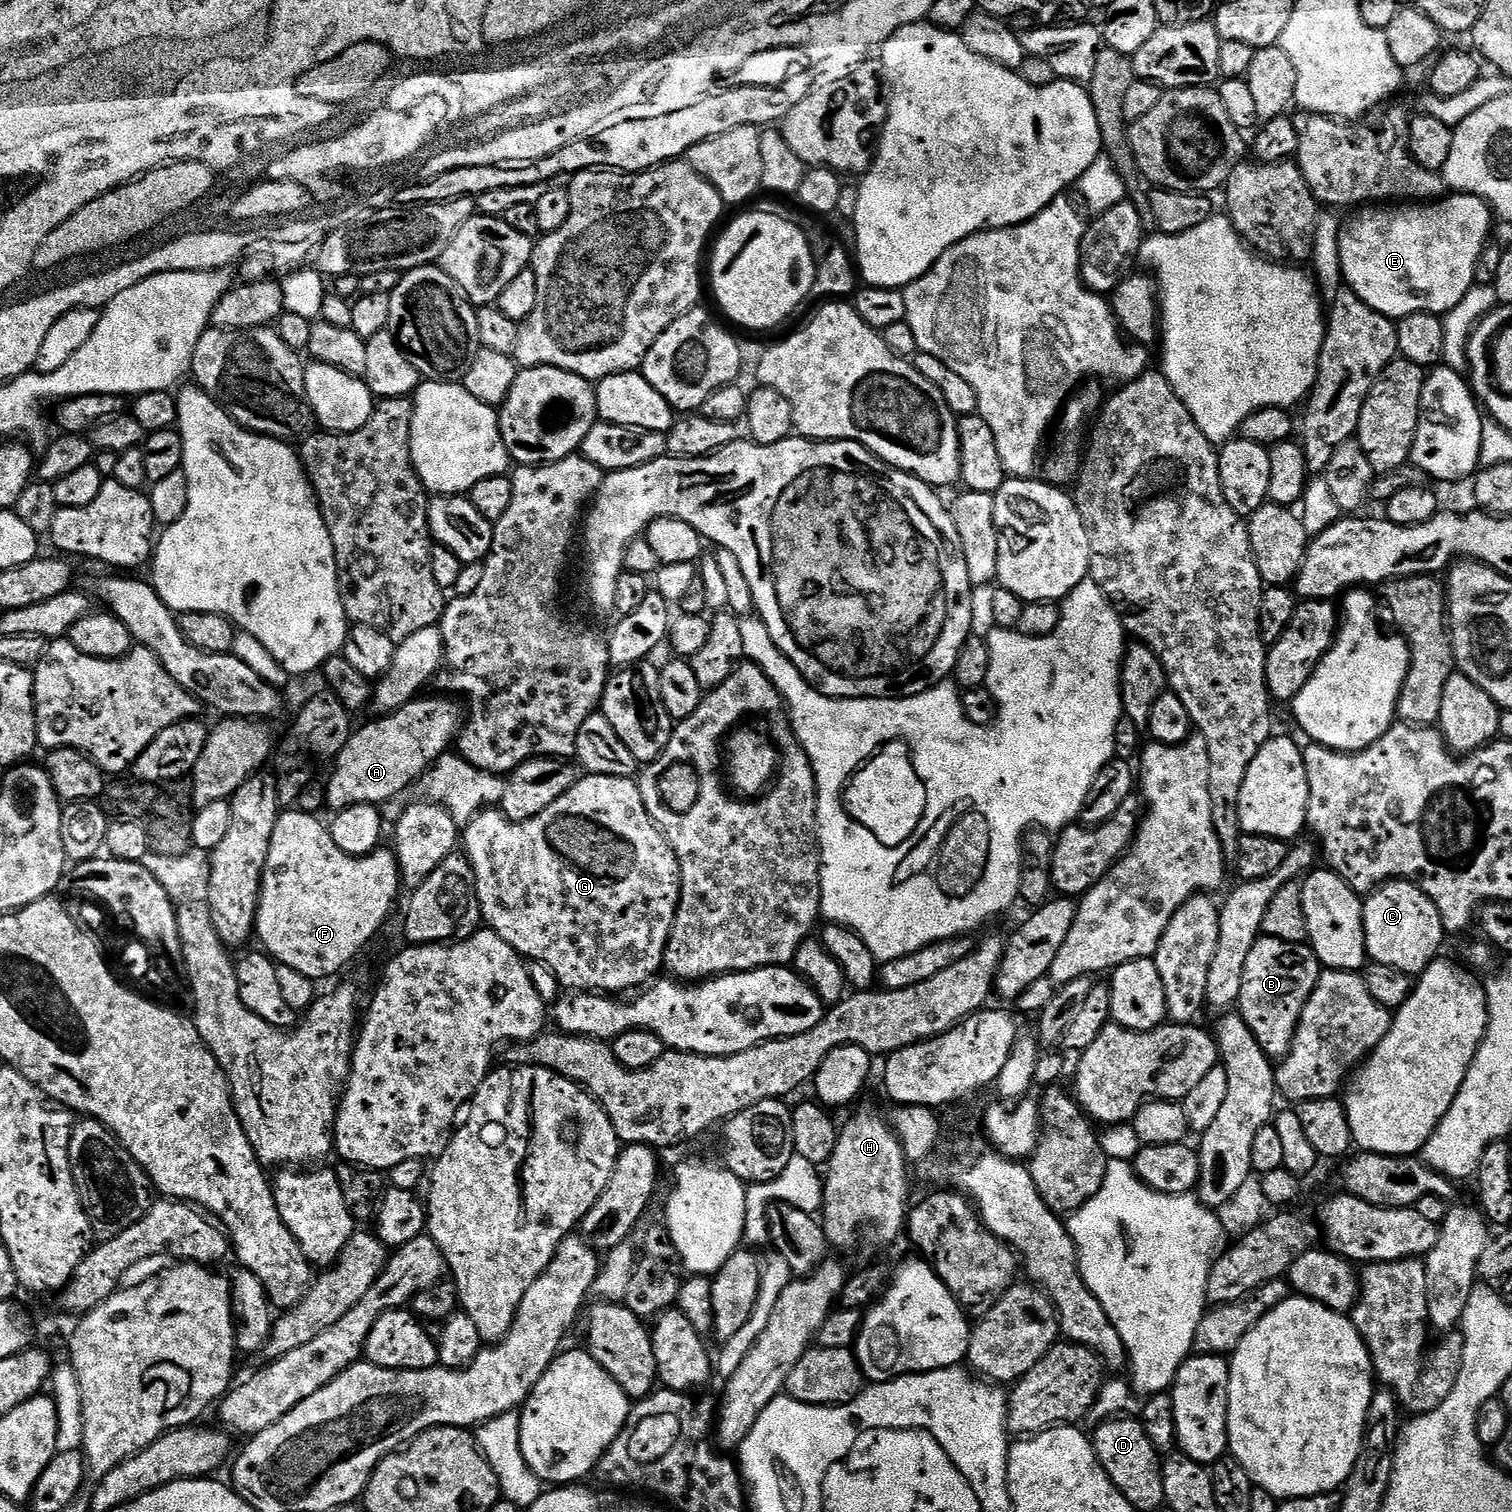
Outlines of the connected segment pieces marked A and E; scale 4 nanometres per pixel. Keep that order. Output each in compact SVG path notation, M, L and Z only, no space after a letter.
M435 695L429 700L414 699L397 712L372 718L376 720L353 731L344 749L336 755L336 773L326 780L329 809L343 810L355 804L381 806L395 800L402 794L399 792L411 784L413 787L436 759L453 747L462 727L462 712L460 716L455 699Z
M1448 194L1435 202L1400 202L1395 206L1364 206L1359 209L1340 229L1340 257L1342 258L1342 270L1344 271L1344 283L1347 287L1354 289L1358 298L1366 302L1374 310L1378 310L1383 316L1399 318L1409 316L1415 312L1434 312L1445 314L1452 308L1458 306L1474 285L1474 266L1482 254L1485 244L1489 243L1488 231L1492 228L1494 213L1488 203L1477 196L1465 196L1463 194Z

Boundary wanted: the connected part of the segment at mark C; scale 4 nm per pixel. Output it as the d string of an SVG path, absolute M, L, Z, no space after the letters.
M1390 880L1364 900L1364 933L1368 960L1394 966L1408 976L1419 977L1430 962L1441 955L1446 933L1444 923L1431 898L1408 880Z

